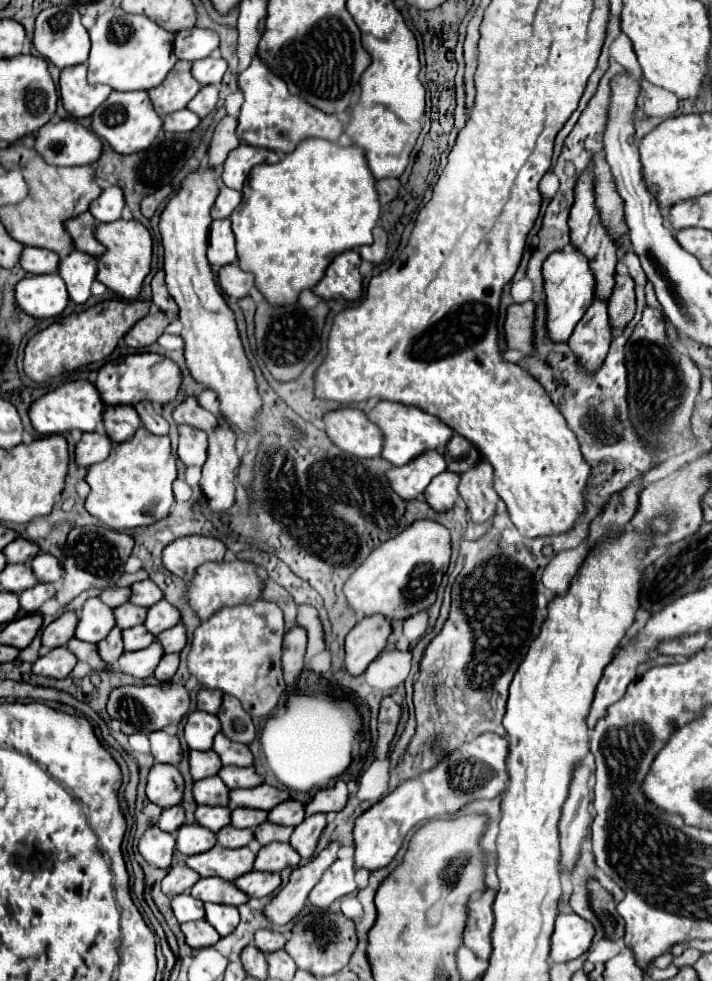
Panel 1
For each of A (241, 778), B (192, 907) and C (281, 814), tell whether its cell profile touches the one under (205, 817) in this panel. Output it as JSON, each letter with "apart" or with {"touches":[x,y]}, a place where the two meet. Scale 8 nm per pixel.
{"A":"apart","B":"apart","C":"apart"}

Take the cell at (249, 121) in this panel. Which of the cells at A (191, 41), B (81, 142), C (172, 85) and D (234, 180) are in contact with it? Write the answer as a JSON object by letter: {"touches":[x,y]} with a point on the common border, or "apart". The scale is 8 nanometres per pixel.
{"A":"apart","B":"apart","C":"apart","D":{"touches":[260,147]}}

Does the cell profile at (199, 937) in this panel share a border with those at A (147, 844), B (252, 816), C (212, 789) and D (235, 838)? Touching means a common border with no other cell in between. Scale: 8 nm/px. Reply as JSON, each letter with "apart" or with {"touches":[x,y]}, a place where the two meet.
{"A":"apart","B":"apart","C":"apart","D":"apart"}

